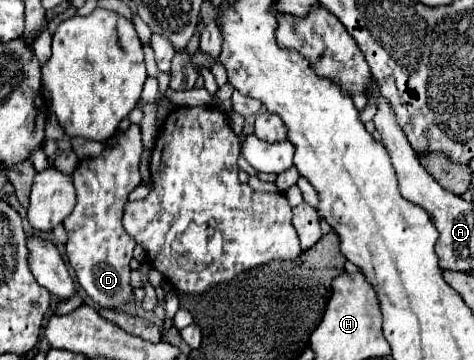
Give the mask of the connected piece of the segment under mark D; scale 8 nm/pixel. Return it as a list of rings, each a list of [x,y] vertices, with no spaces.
[[[131,124],[129,130],[123,136],[119,136],[117,146],[105,148],[97,158],[81,160],[79,166],[75,168],[75,172],[73,172],[73,186],[77,190],[77,204],[75,204],[73,212],[69,214],[69,218],[65,218],[65,222],[63,222],[63,226],[69,234],[65,250],[67,250],[67,260],[69,260],[71,268],[75,270],[75,276],[77,276],[79,284],[83,286],[83,290],[93,298],[93,302],[99,308],[123,308],[133,300],[133,288],[131,288],[131,282],[129,282],[129,276],[131,276],[129,262],[133,258],[135,242],[125,232],[123,224],[121,224],[121,218],[123,218],[123,208],[127,204],[127,196],[141,182],[141,176],[139,176],[141,154],[143,154],[141,128],[139,128],[139,124]]]

